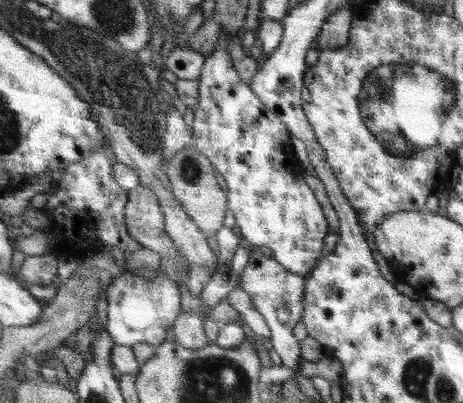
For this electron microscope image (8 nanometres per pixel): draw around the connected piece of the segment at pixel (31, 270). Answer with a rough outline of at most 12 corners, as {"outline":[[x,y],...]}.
{"outline":[[55,252],[27,257],[25,284],[50,285],[58,277]]}

